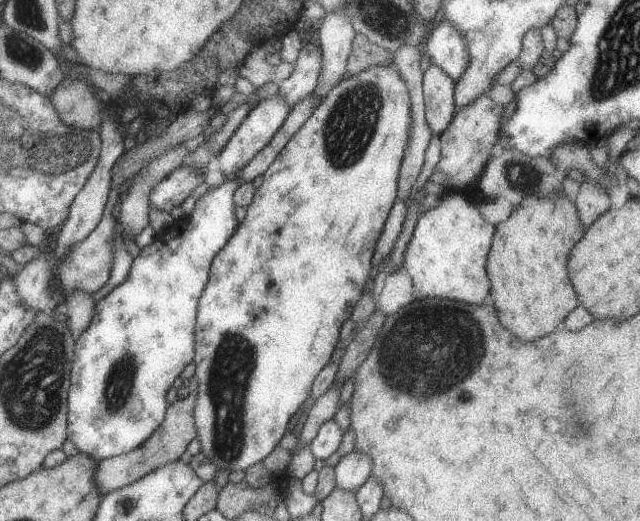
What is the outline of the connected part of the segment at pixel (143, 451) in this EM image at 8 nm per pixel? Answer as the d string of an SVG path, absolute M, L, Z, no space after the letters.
M192 391L191 395L185 397L185 399L177 399L167 407L163 423L140 447L135 447L129 453L101 460L97 471L95 471L95 483L99 485L101 496L103 497L111 491L135 483L135 481L143 479L145 475L149 475L151 471L167 465L167 463L179 461L181 455L187 451L190 442L197 438L197 429L193 417L196 402L196 391Z

